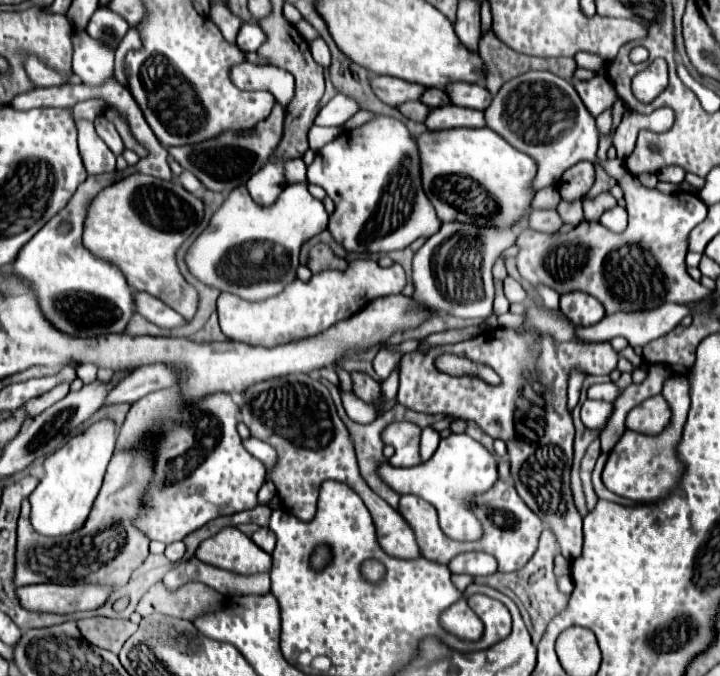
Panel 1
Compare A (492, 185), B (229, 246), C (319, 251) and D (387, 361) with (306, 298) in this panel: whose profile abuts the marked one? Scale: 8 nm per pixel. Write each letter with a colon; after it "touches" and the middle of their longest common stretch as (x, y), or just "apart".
A: apart
B: touches (261, 299)
C: touches (331, 269)
D: apart

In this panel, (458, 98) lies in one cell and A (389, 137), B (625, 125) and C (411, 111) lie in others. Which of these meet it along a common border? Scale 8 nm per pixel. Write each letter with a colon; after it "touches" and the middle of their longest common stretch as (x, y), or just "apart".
A: apart
B: apart
C: apart

